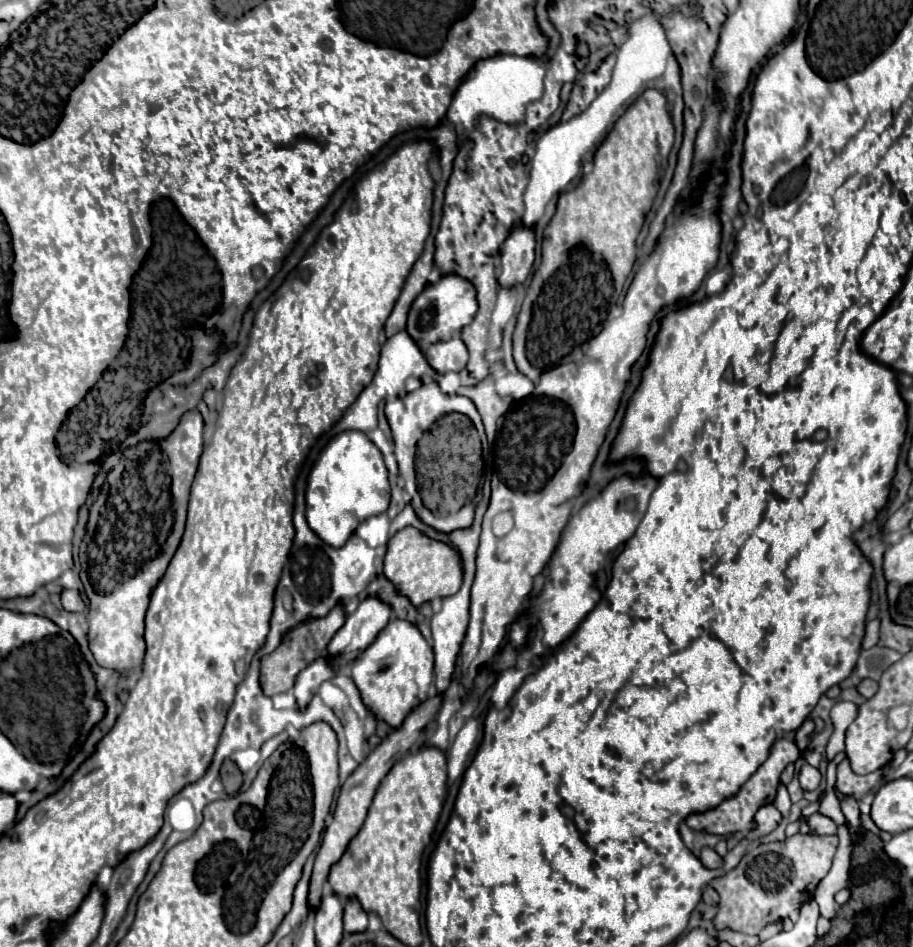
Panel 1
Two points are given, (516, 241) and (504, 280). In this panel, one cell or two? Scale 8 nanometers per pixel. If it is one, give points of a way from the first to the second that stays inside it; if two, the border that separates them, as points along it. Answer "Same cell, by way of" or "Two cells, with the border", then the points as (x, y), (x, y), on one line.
Same cell, by way of (516, 262)

